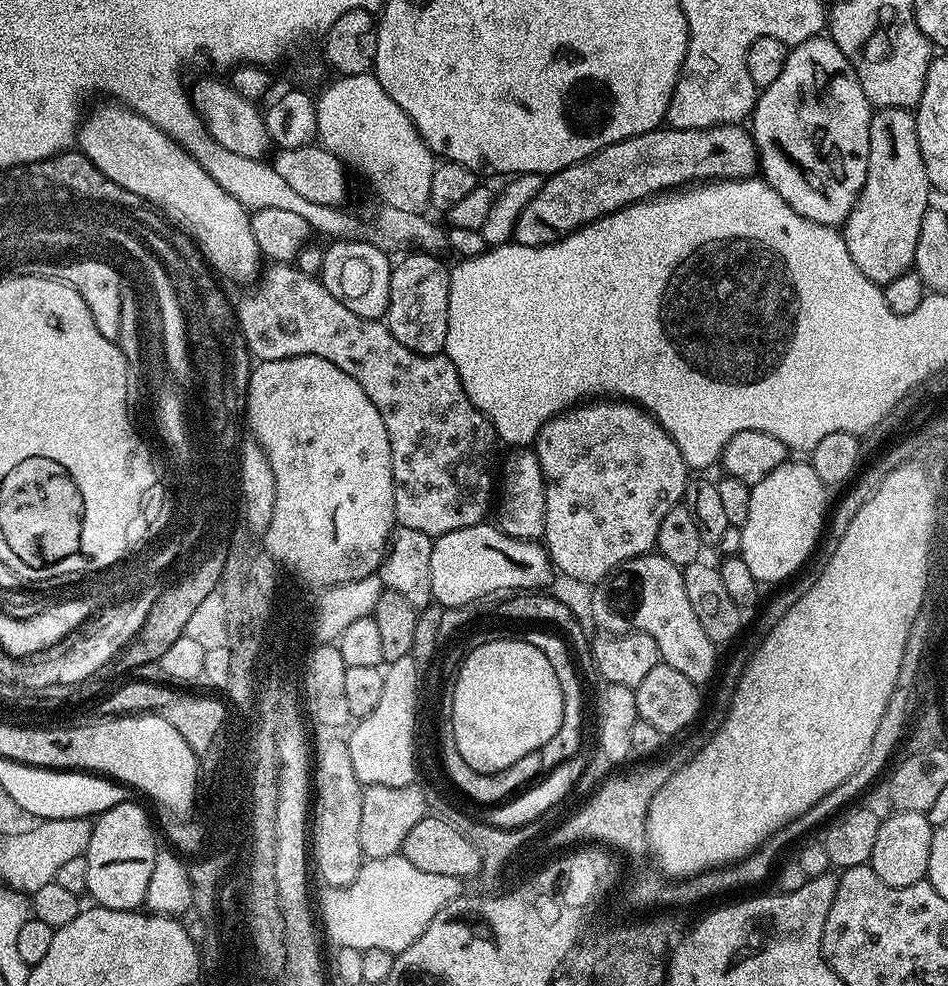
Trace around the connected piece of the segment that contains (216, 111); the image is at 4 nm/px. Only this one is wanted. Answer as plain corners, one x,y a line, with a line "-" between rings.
200,80
191,85
190,95
192,106
199,112
203,127
208,129
208,135
216,139
226,152
242,154
247,160
264,160
268,148
273,147
272,139
264,125
264,112
253,101
242,97
232,88
231,83
220,80

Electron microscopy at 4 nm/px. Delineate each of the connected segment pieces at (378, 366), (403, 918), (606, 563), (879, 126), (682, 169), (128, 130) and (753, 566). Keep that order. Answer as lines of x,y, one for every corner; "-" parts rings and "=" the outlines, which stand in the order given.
269,263
263,269
259,279
245,292
248,293
241,298
240,304
238,300
234,308
235,323
238,325
238,332
242,337
243,343
257,361
285,360
286,358
294,358
295,356
326,358
326,362
334,362
334,366
338,366
338,370
350,374
350,378
354,378
354,382
358,382
358,386
362,386
362,390
366,390
366,398
370,398
370,402
374,402
374,406
382,414
382,422
386,422
386,434
390,438
392,481
395,488
395,518
396,524
399,527
412,528
412,530
424,532
424,534
435,538
437,536
444,536
446,533
452,533
454,530
469,528
472,525
479,524
487,517
485,514
491,500
491,506
494,500
491,466
494,456
494,446
498,444
498,437
492,431
491,422
470,402
470,398
458,378
458,370
447,354
423,356
417,352
406,350
406,346
402,346
402,342
398,342
398,338
394,338
394,334
390,334
387,323
378,320
357,318
350,310
346,310
346,306
342,306
342,302
338,302
338,298
334,298
334,294
330,294
330,290
326,290
326,286
321,284
317,277
302,274
291,263
=
402,854
390,858
378,858
361,863
358,878
345,888
328,888
320,900
320,912
324,915
322,928
328,931
333,945
342,948
356,948
360,952
366,950
386,950
390,953
406,950
430,926
430,922
451,900
458,900
462,895
461,877
446,874
426,874
426,870
418,870
418,866
410,866
=
596,398
591,402
581,402
568,409
567,412
560,412
554,418
550,418
548,421
543,424
540,428
540,433
536,435
534,441
534,451
537,456
538,462
541,464
541,472
544,475
545,482
545,526
544,533
542,535
542,543
545,548
548,549
548,558
552,561
555,571
560,574
570,575
571,578
578,578
578,581
584,582
588,585
595,586
600,583
600,581
605,580
607,576
619,564
625,564
627,560
633,560
639,556
649,555
655,549
656,539
658,538
658,526
662,526
662,518
666,518
666,514
670,514
670,510
674,507
677,507
681,503
680,500
684,496
684,487
688,484
688,475
690,475
690,469
688,464
682,458
682,454
678,450
678,446
674,442
674,438
670,438
670,434
666,434
666,430
659,424
659,422
654,419
648,412
645,412
639,404
633,404
626,400
621,400
619,398
=
877,107
870,122
870,166
866,170
866,182
852,213
842,225
850,258
854,258
858,270
875,284
889,284
894,278
913,271
919,231
930,209
928,192
930,185
918,146
915,115
907,107
=
720,124
714,128
674,128
661,126
652,132
614,142
593,156
579,160
561,172
553,172
545,179
543,186
528,200
528,205
520,209
515,224
512,225
511,239
522,246
542,246
561,240
571,232
600,220
628,204
638,204
642,200
655,197
665,190
676,190
693,182
714,180
750,180
760,172
760,155
751,131
740,124
=
119,102
104,103
108,104
98,105
89,116
87,113
83,117
78,128
79,151
106,178
140,195
181,233
195,239
209,265
220,276
229,276
243,286
251,285
261,275
262,257
258,242
254,242
254,230
250,230
249,209
233,198
165,129
=
795,458
770,470
766,478
751,485
751,490
750,510
742,526
742,546
738,554
746,566
750,566
750,574
754,574
761,585
768,586
787,576
795,577
804,568
802,566
807,562
808,555
820,540
830,492
822,478
814,474
811,463
804,461
803,464

